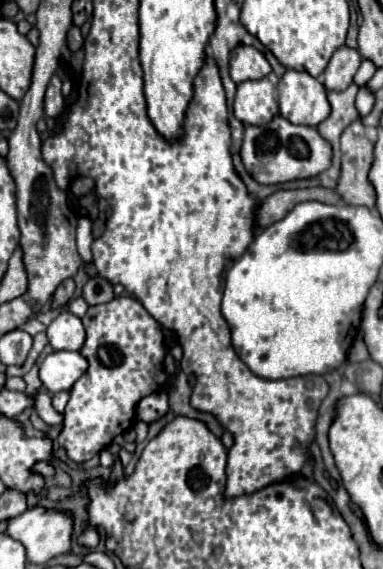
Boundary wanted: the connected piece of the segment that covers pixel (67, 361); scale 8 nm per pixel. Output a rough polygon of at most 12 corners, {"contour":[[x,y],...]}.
{"contour":[[52,352],[40,364],[48,392],[70,390],[86,368],[80,352]]}

